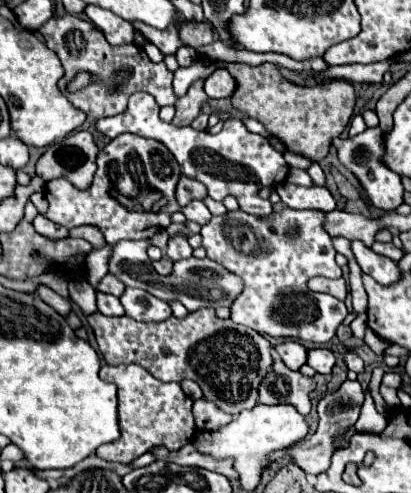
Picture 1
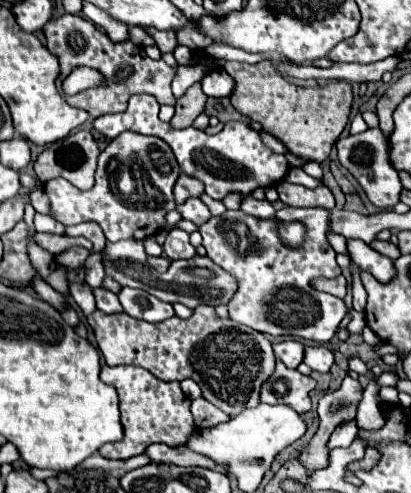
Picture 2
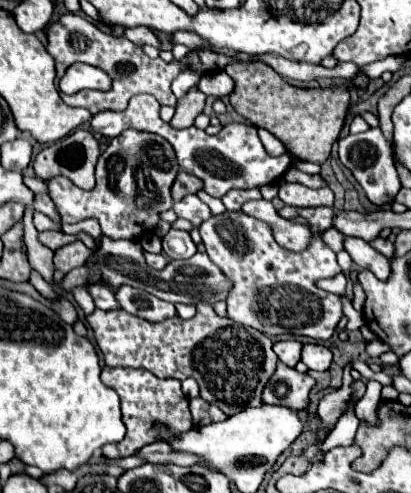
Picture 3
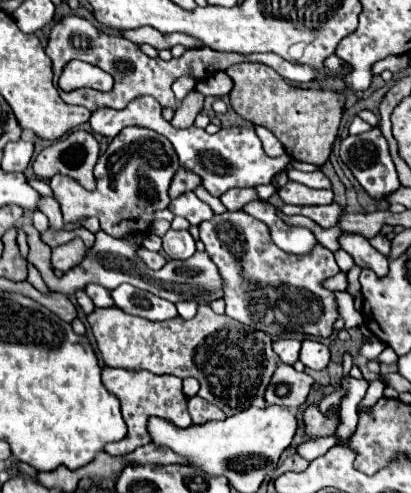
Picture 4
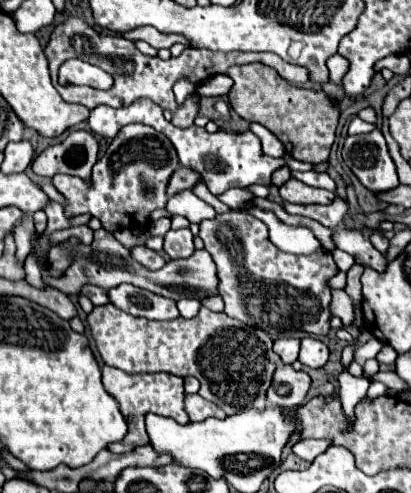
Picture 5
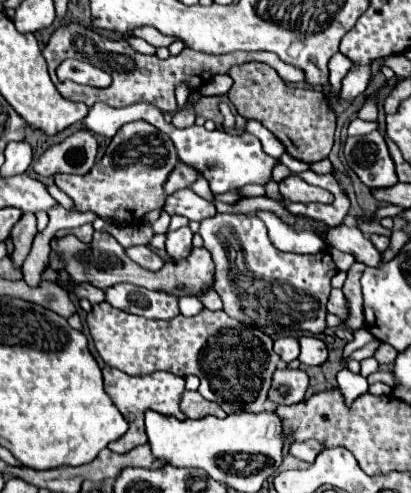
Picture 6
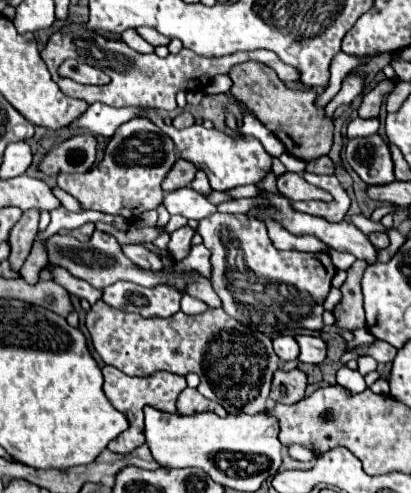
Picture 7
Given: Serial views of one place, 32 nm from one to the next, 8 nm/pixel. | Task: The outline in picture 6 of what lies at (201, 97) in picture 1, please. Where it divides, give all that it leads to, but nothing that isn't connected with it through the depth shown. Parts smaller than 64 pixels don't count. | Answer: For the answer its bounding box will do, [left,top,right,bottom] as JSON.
[172,102,196,128]

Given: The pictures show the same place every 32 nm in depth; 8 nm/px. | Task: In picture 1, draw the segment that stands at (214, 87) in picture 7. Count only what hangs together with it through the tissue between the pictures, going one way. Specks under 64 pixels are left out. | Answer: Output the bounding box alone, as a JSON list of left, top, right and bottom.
[204,70,236,98]

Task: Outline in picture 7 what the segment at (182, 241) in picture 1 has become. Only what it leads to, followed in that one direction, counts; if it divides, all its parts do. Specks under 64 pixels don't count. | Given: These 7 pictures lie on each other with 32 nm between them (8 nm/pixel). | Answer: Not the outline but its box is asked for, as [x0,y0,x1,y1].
[168,226,194,260]

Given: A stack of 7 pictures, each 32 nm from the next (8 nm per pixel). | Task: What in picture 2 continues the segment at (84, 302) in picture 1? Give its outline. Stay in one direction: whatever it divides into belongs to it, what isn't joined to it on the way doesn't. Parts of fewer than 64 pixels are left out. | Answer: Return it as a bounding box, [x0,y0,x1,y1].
[70,282,96,316]

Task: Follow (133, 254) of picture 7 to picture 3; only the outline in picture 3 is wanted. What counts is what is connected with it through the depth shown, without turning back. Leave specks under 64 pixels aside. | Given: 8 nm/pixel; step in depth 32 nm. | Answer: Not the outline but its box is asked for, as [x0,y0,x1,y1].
[146,252,170,270]

